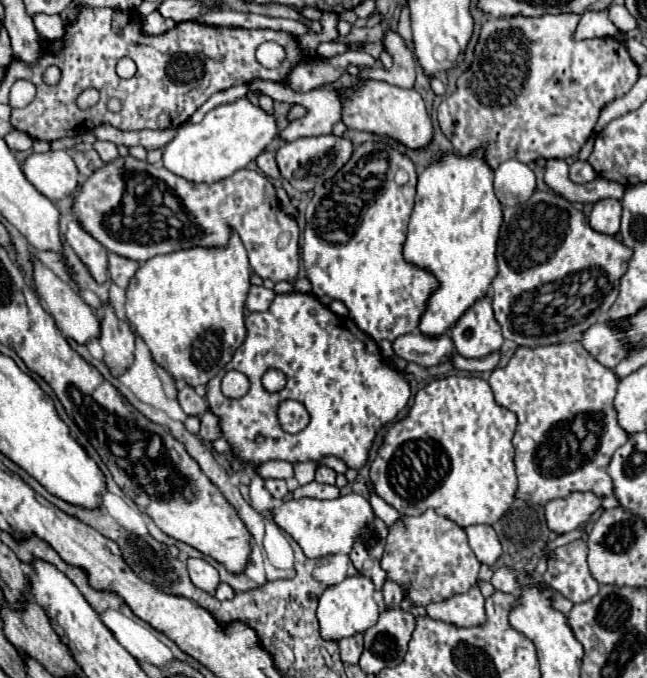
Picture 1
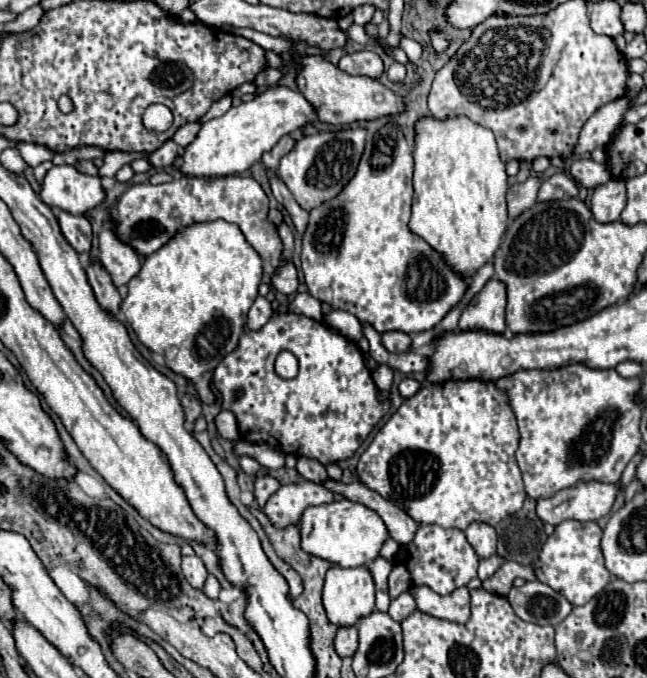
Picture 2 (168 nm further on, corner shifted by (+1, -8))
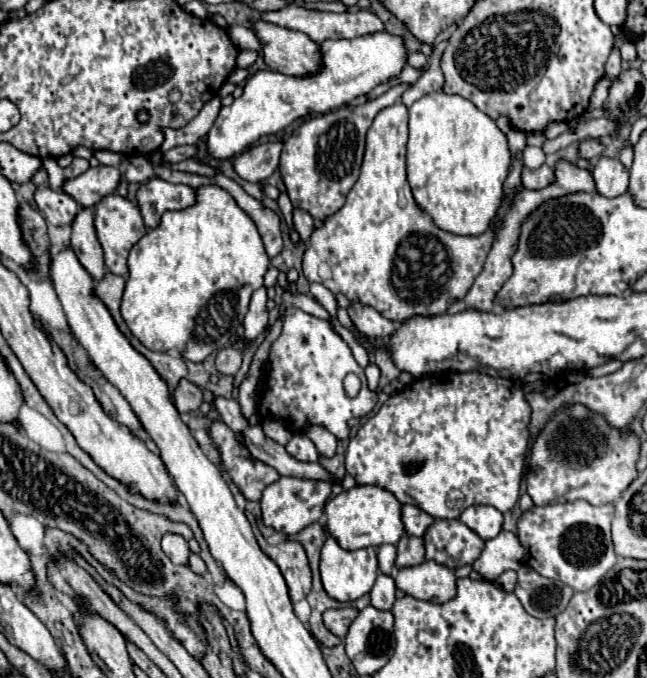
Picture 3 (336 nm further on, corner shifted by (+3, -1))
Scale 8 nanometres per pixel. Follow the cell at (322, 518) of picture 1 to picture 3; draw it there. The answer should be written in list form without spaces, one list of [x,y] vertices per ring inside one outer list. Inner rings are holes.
[[[356,485],[354,489],[342,491],[324,505],[324,515],[326,535],[336,539],[336,543],[346,551],[398,543],[404,535],[404,525],[400,521],[400,503],[392,493],[374,485]]]

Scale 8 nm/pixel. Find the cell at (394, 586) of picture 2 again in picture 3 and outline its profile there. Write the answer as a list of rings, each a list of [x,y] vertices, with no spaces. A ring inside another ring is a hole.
[[[404,535],[398,541],[398,555],[396,555],[396,567],[416,567],[424,561],[424,545],[420,545],[420,537],[408,537]]]

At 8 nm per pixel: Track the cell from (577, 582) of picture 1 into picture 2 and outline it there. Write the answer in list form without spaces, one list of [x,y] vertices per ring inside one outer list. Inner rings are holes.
[[[564,520],[554,528],[554,534],[546,538],[538,558],[532,562],[534,574],[540,582],[548,584],[562,596],[566,596],[574,606],[582,606],[592,600],[608,582],[610,572],[606,572],[602,550],[602,528],[596,522],[578,522],[578,520]]]

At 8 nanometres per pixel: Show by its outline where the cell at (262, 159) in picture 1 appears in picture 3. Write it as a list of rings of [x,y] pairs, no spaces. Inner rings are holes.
[[[294,207],[292,215],[294,215],[294,229],[298,231],[300,239],[306,243],[310,233],[312,233],[312,229],[314,229],[314,219],[304,209],[298,209],[298,207]]]

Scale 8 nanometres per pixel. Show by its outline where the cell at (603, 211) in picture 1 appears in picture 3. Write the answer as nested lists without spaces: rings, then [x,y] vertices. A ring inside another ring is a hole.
[[[602,157],[592,171],[596,191],[604,197],[618,197],[628,191],[628,169],[616,159]]]

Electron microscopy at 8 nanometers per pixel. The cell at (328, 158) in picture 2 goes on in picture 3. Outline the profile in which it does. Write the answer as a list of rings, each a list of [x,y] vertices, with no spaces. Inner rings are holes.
[[[396,85],[382,97],[376,97],[364,105],[342,107],[338,111],[318,115],[302,123],[290,135],[290,139],[284,143],[278,171],[294,207],[308,211],[316,221],[322,221],[324,217],[336,213],[344,205],[346,195],[354,187],[360,173],[368,127],[372,125],[374,117],[384,107],[394,105],[396,99],[400,99],[408,87],[410,85]]]

